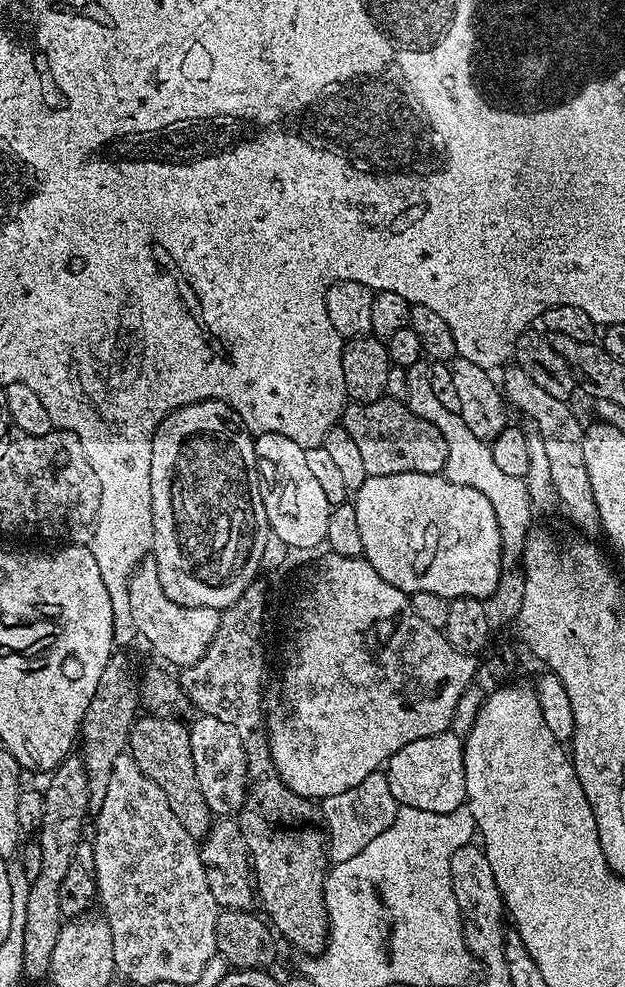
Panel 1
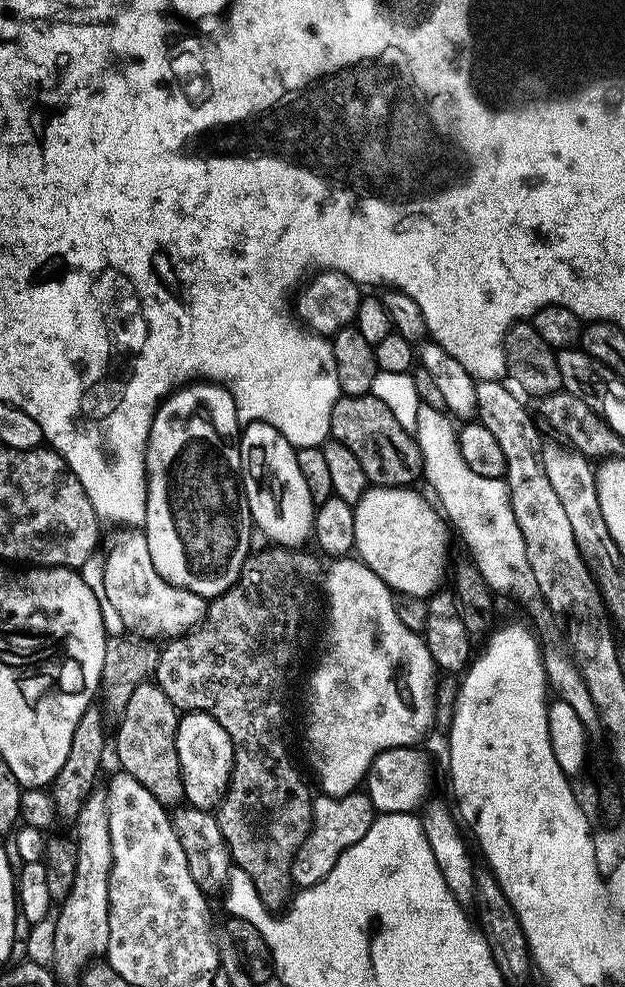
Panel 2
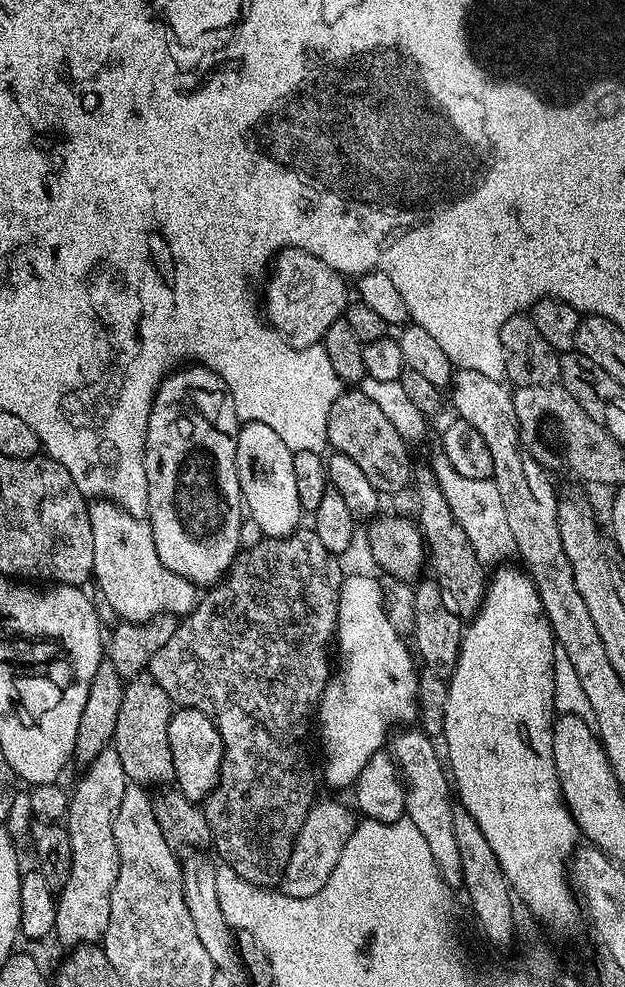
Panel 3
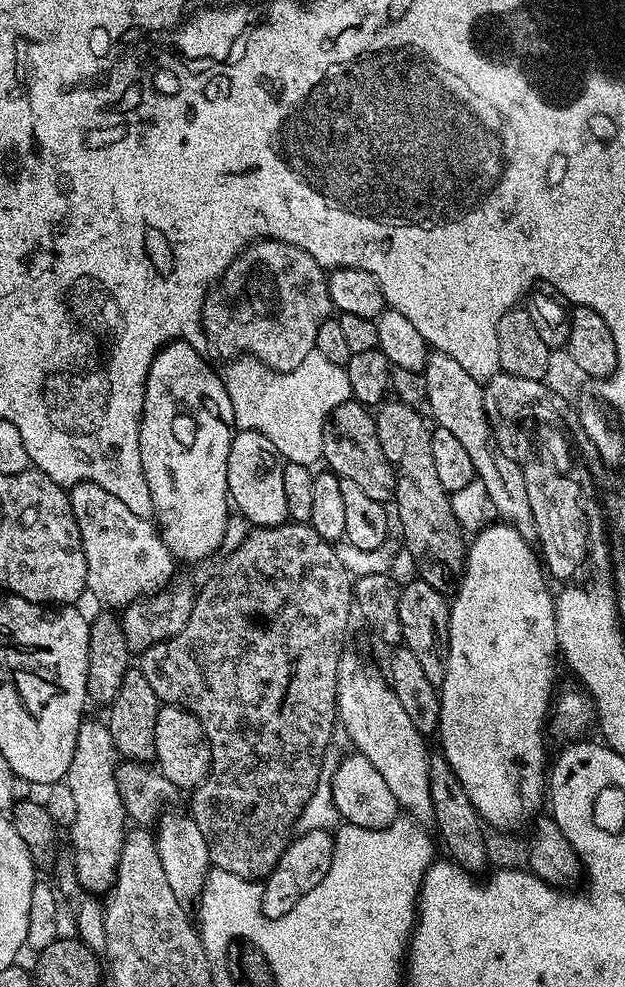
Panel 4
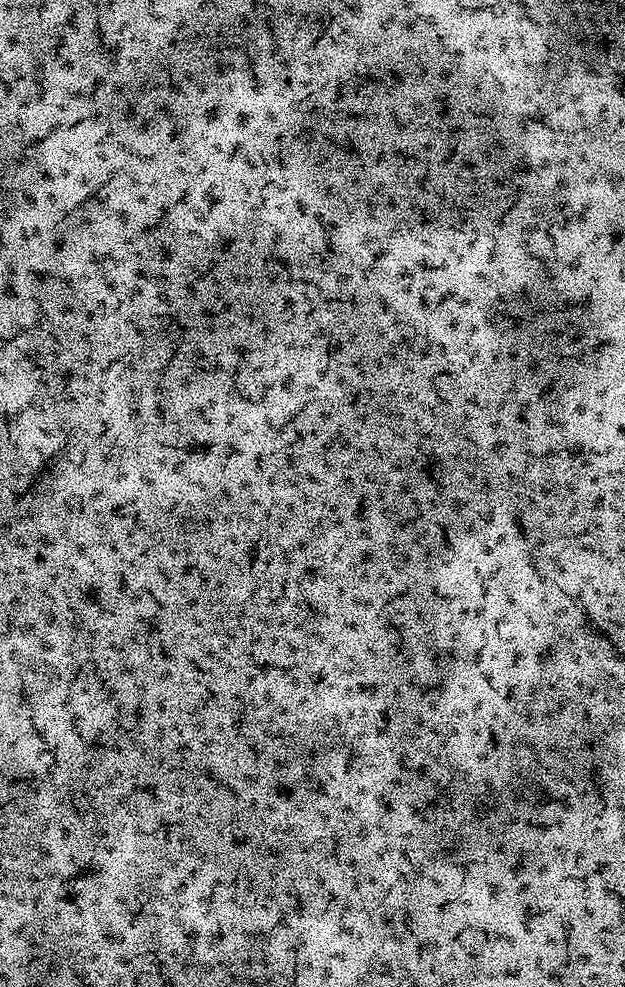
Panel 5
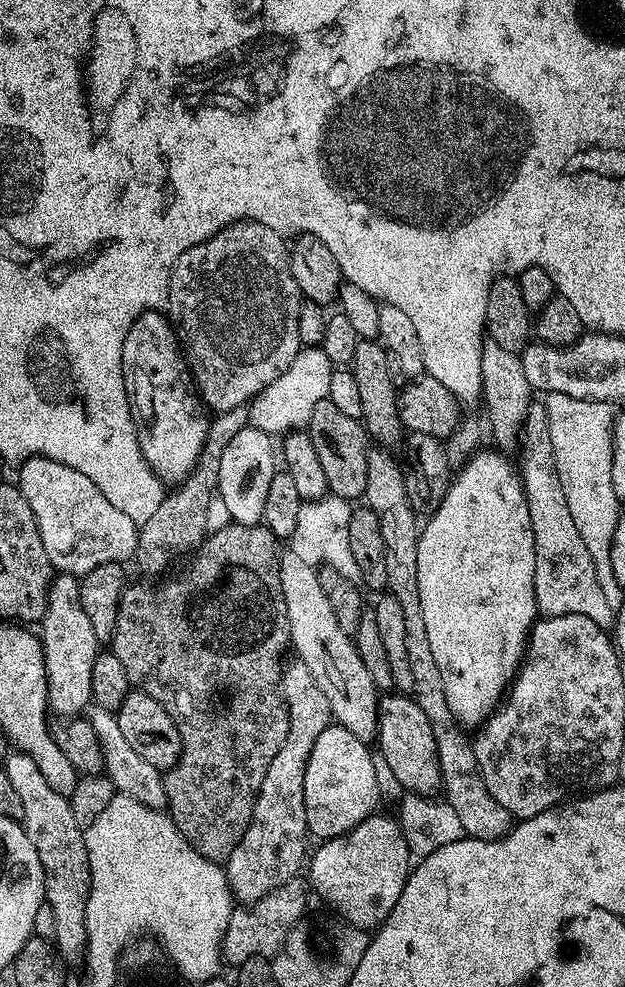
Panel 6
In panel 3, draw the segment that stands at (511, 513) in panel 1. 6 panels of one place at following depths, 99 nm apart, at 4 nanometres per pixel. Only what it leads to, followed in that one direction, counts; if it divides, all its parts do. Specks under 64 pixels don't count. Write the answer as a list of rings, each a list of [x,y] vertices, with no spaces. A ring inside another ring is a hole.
[[[443,454],[436,455],[433,462],[430,462],[430,467],[439,486],[442,487],[450,510],[458,519],[462,530],[466,531],[466,536],[474,546],[475,554],[478,555],[481,564],[494,566],[507,561],[504,559],[511,555],[514,556],[516,552],[514,534],[511,533],[510,525],[506,521],[506,510],[496,482],[492,479],[464,478],[453,469]]]

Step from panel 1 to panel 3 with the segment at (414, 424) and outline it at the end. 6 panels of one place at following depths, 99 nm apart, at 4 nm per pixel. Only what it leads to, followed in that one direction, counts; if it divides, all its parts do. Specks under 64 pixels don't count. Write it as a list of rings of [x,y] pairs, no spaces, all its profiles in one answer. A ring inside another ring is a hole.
[[[341,391],[340,397],[330,406],[326,430],[329,445],[335,451],[346,454],[346,458],[354,458],[376,492],[400,492],[407,484],[409,487],[413,483],[414,463],[408,453],[410,444],[399,436],[377,403],[372,402],[362,391]]]

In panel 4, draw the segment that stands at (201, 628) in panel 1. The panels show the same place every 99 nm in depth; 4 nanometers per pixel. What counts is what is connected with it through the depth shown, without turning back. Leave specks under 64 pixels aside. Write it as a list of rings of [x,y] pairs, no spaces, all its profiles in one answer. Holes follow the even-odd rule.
[[[94,482],[71,485],[70,499],[86,554],[89,593],[93,592],[102,603],[123,610],[135,600],[168,587],[173,579],[174,557],[160,536],[159,527],[149,517],[148,521],[147,515],[130,510],[126,502]]]

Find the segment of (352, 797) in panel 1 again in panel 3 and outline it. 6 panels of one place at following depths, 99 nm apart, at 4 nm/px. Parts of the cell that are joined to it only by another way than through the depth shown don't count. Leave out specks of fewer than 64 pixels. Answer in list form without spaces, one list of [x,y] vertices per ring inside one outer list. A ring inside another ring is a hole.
[[[324,800],[313,803],[306,814],[300,832],[296,835],[295,846],[292,847],[290,862],[278,885],[281,895],[292,898],[310,898],[318,894],[338,864],[339,855],[349,841],[350,834],[356,829],[358,816],[351,807],[339,804],[336,800]]]

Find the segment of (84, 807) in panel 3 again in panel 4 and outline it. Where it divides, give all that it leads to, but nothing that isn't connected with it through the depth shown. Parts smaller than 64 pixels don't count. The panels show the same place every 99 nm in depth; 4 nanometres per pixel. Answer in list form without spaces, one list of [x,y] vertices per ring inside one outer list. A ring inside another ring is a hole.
[[[103,719],[81,720],[66,783],[74,790],[75,803],[74,822],[70,825],[72,864],[76,867],[77,882],[88,894],[107,893],[116,882],[116,867],[126,835],[126,813],[120,797],[120,782],[116,779],[117,763],[118,753],[107,723]]]

